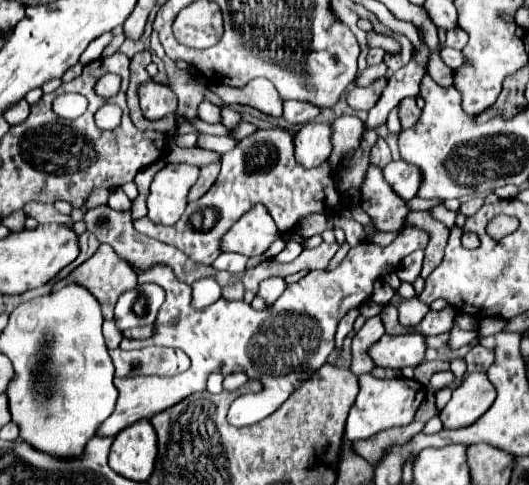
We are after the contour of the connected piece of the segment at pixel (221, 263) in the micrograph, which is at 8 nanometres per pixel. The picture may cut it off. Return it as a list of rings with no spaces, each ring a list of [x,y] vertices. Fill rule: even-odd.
[[[219,254],[219,258],[215,258],[215,262],[211,264],[215,270],[225,270],[225,272],[241,272],[245,270],[247,264],[247,256],[243,254]]]

